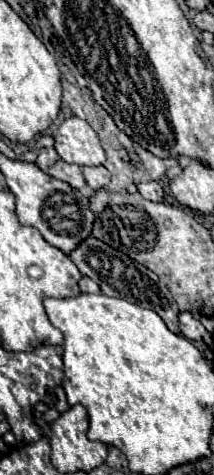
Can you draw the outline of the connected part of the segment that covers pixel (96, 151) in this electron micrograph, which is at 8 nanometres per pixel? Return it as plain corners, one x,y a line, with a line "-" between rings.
78,117
66,119
58,127
54,139
56,139
54,149
66,163
76,163
84,167
84,165
102,165
106,161
106,153
100,145
98,135
84,119

